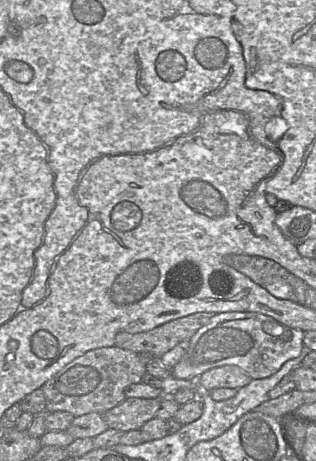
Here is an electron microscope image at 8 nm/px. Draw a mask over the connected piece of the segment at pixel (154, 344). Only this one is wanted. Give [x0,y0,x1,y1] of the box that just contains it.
[115,312,216,358]

